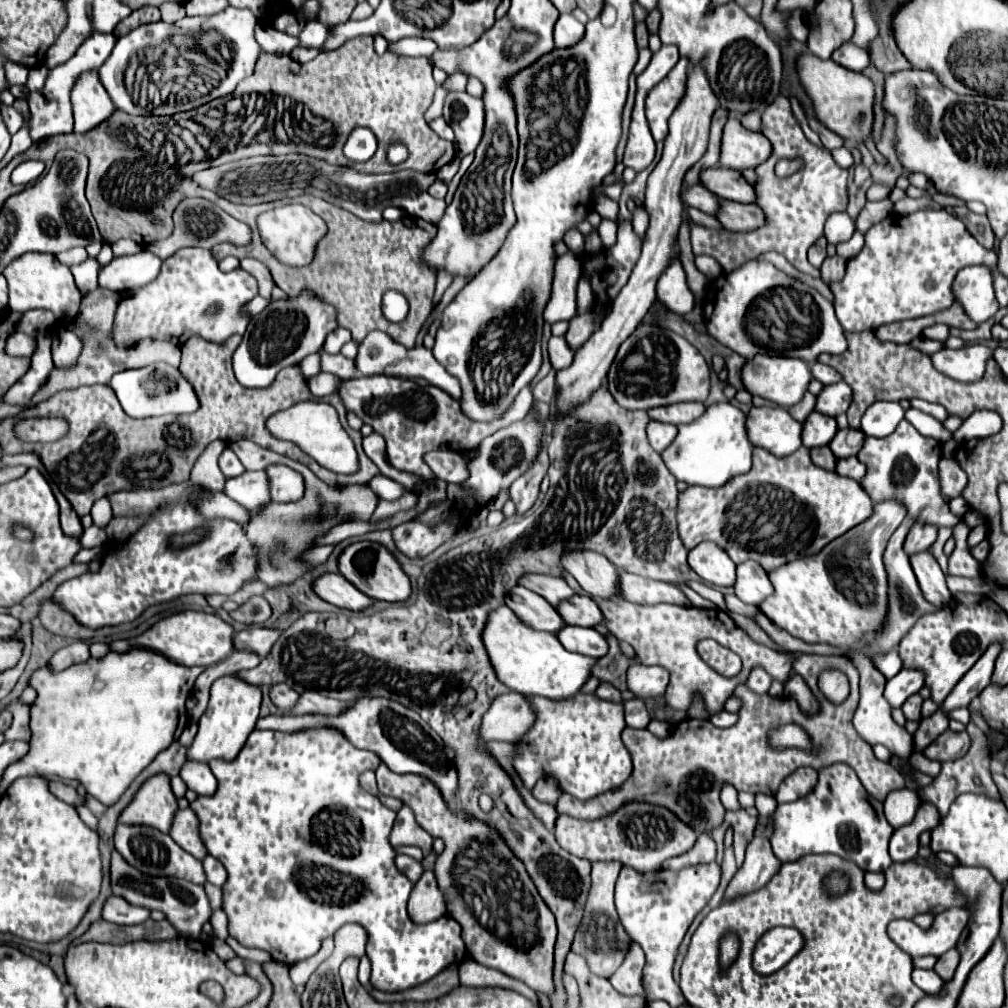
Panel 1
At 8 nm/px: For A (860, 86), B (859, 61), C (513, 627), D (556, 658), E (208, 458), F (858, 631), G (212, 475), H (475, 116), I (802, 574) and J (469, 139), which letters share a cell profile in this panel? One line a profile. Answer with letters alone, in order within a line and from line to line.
A
B
C D
E G
F I
H J

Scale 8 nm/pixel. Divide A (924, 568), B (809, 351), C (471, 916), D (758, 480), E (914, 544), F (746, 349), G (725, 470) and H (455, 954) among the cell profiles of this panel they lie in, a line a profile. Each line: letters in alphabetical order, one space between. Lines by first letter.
A
B F
C
D
E
G
H

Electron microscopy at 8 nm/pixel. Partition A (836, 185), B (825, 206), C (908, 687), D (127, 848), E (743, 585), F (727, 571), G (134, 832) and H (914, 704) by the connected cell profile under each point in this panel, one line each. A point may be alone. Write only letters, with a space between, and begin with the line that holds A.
A B
C
D G
E
F
H

